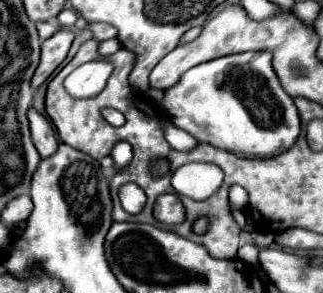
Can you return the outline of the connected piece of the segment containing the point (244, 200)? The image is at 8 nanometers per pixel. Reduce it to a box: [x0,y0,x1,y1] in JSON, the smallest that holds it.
[228,185,248,209]

